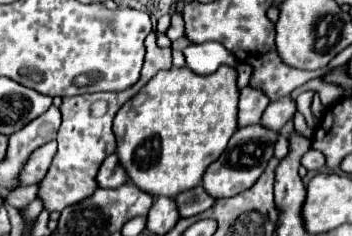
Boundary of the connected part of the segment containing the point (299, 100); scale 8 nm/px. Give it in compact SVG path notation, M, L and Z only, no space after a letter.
M308 90L301 93L296 98L297 110L304 115L307 125L311 129L314 129L316 127L316 118L313 116L310 110L310 105L312 103L315 93L316 92L313 90Z

